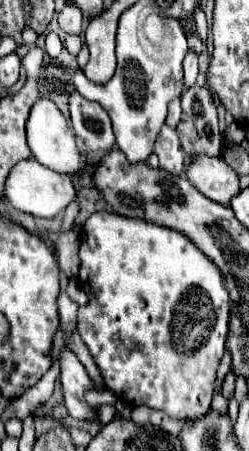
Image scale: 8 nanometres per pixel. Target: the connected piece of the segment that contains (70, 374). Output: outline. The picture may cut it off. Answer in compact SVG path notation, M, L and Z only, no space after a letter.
M68 347L60 349L58 359L60 359L60 381L62 381L64 405L68 413L76 419L94 419L94 407L88 407L84 401L84 389L94 387L84 365Z

